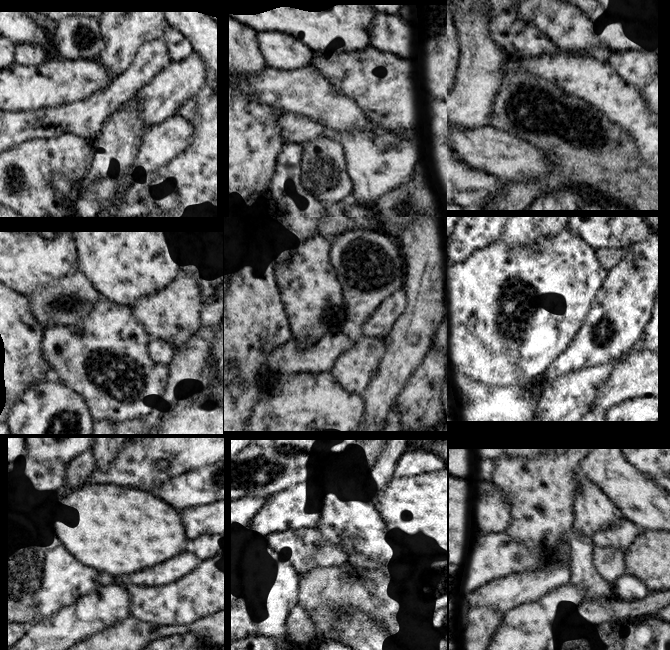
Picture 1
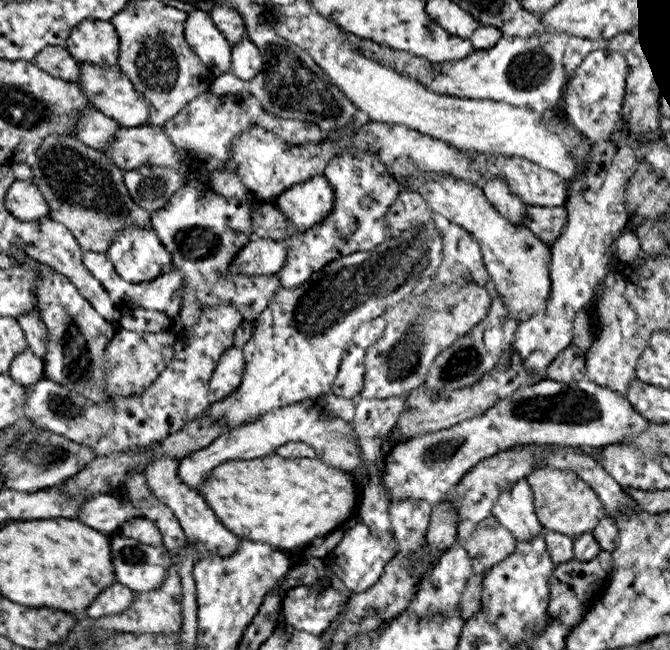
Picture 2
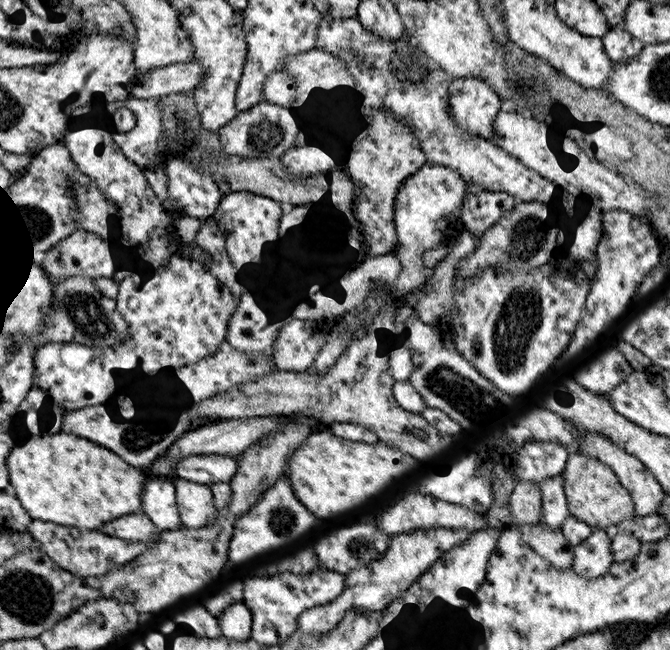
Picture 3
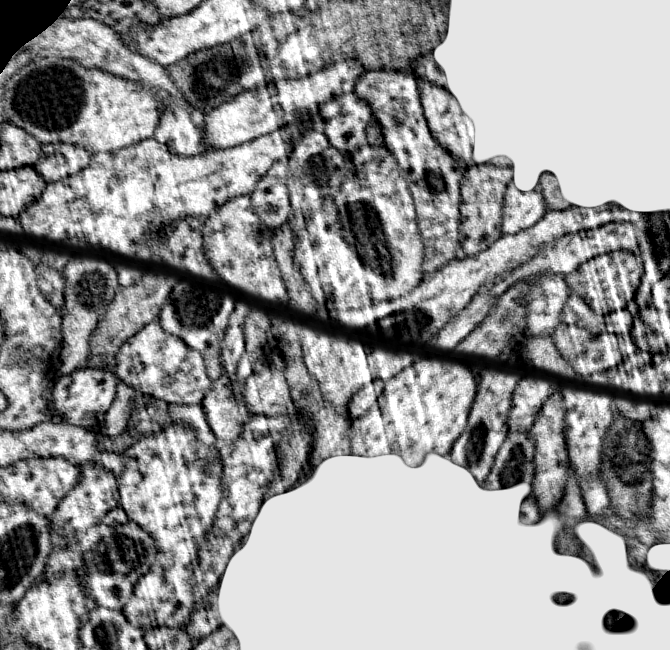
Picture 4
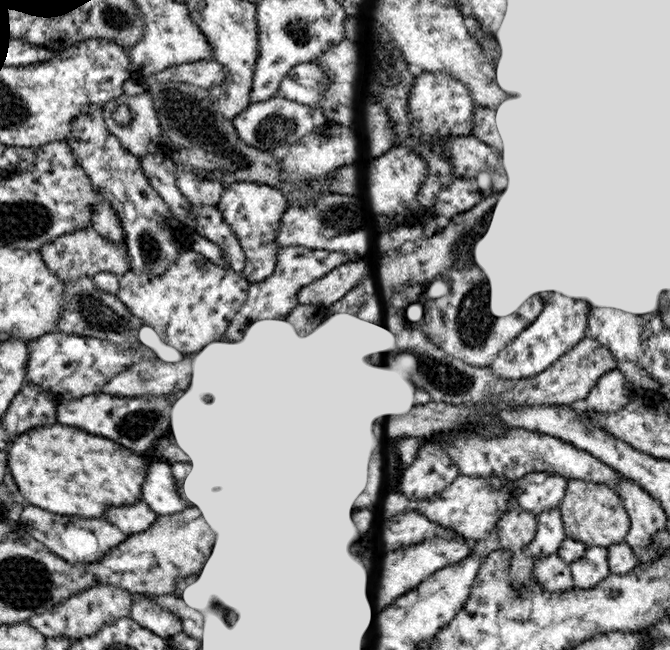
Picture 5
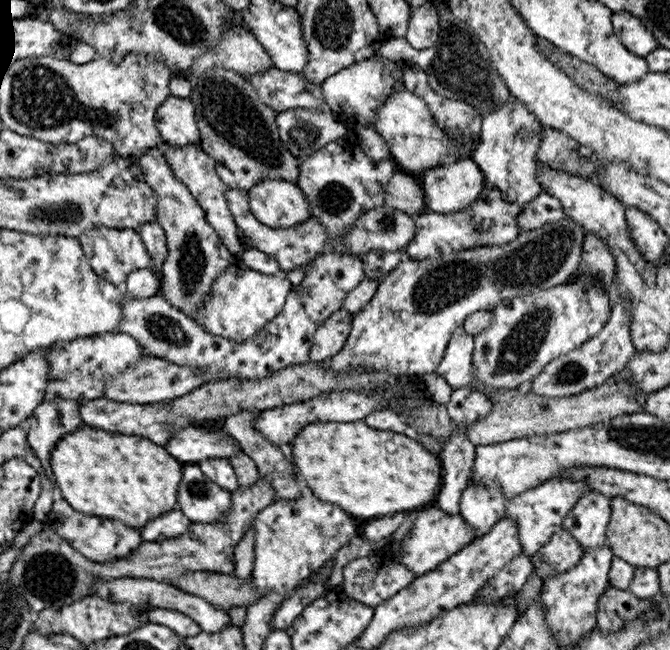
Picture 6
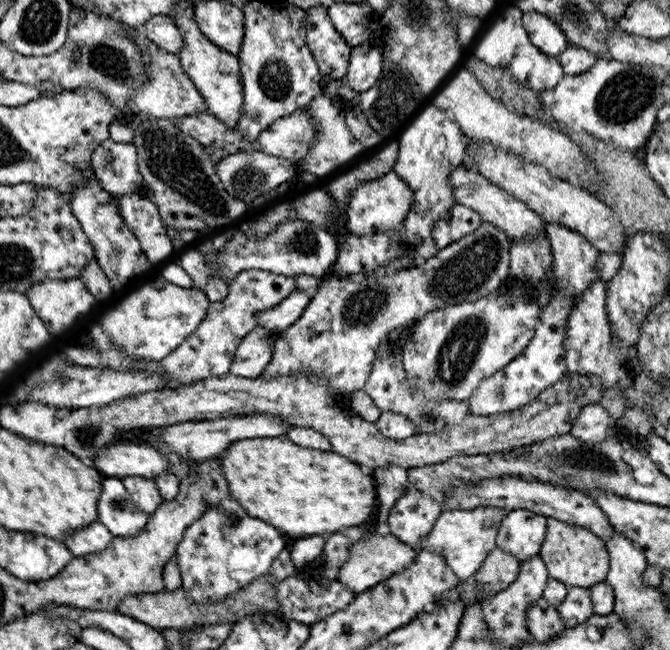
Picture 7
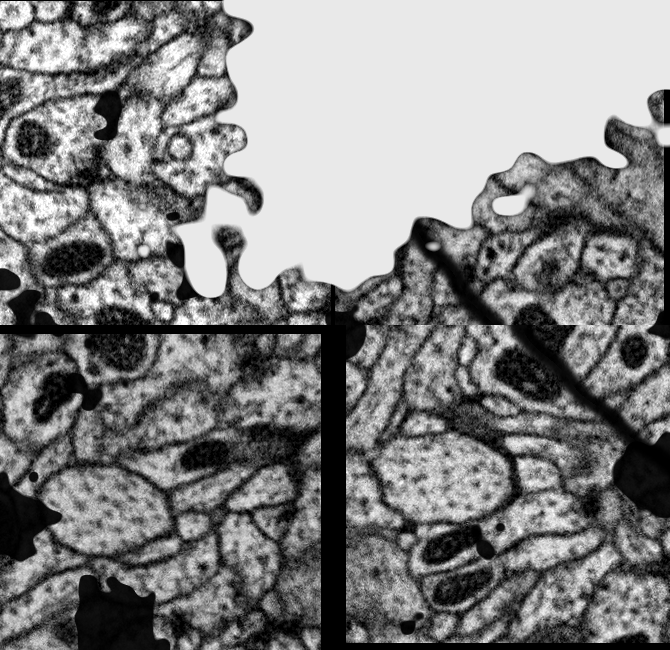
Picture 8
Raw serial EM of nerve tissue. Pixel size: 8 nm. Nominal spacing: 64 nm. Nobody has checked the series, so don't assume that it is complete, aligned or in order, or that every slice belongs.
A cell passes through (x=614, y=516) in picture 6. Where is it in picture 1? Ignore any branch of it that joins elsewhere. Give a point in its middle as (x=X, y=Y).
(x=663, y=560)

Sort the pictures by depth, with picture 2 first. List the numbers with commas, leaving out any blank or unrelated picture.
2, 6, 7, 5, 3, 4, 8, 1

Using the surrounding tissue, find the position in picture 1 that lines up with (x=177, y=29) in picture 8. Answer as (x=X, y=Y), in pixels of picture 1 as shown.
(x=147, y=74)

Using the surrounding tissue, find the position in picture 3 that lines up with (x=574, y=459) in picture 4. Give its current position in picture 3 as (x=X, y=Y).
(x=412, y=594)

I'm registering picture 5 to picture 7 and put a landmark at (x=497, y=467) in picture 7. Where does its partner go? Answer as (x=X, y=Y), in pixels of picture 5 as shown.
(x=512, y=431)

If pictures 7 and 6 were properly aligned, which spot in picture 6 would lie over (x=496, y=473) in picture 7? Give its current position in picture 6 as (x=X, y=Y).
(x=567, y=453)

